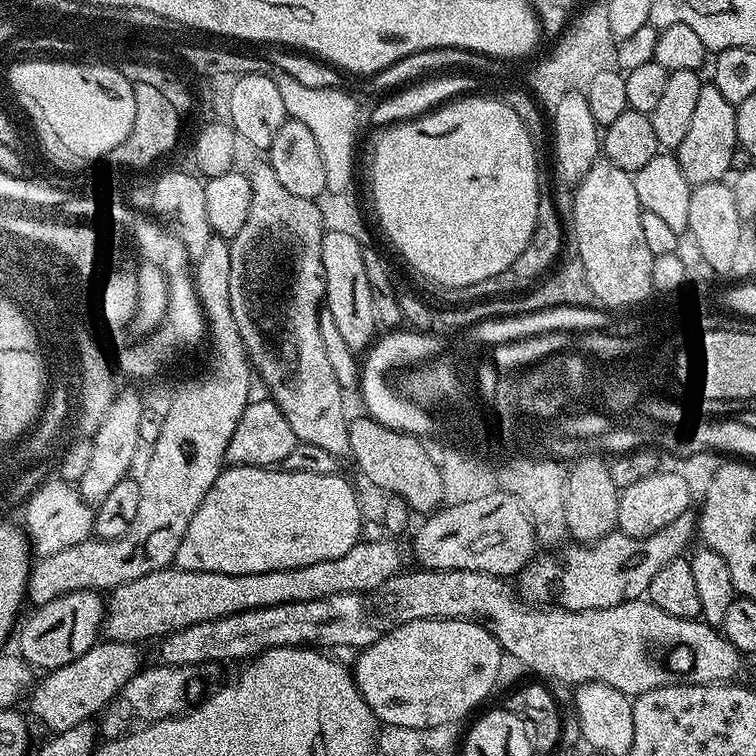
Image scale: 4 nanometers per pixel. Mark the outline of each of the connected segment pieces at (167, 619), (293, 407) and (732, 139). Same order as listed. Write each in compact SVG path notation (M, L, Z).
M387 538L380 542L368 542L361 539L353 548L346 550L342 558L262 574L231 576L182 570L175 566L154 570L154 574L145 574L142 578L134 578L134 582L111 589L106 600L102 632L107 639L137 645L140 640L155 641L186 626L242 614L246 610L282 606L290 602L310 602L330 594L375 593L391 576L397 575L405 567L404 552L392 540Z
M260 162L247 173L248 181L252 187L252 205L250 214L246 216L246 222L242 224L242 230L238 230L236 236L231 237L228 249L230 250L230 310L234 310L234 323L238 326L238 334L242 338L242 346L246 346L248 362L252 365L255 375L268 387L267 395L282 410L286 422L290 422L290 430L296 435L301 444L313 444L322 446L322 450L331 453L334 458L347 457L351 453L350 438L348 437L349 413L344 413L345 389L341 388L338 378L334 376L334 369L330 366L330 358L326 356L326 346L322 346L322 330L320 329L320 313L322 301L326 290L326 278L324 277L324 263L322 262L322 242L324 241L325 226L322 214L316 200L298 198L298 194L290 194L282 182L278 182L278 174L274 174L272 167L266 162Z
M710 82L700 85L690 131L686 133L686 138L682 138L674 155L682 166L682 174L686 174L688 183L693 186L720 182L729 175L728 167L731 166L732 159L738 156L736 105L726 102L726 98L722 98L722 94Z

